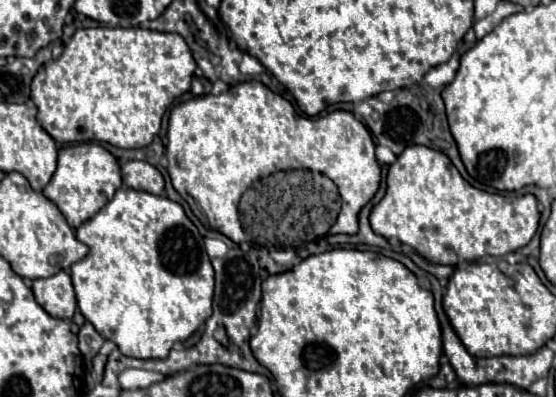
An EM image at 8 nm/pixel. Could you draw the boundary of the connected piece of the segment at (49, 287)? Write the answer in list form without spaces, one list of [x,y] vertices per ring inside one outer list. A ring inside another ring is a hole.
[[[58,272],[50,278],[34,280],[32,292],[36,302],[54,318],[70,320],[76,310],[76,296],[68,272]]]

